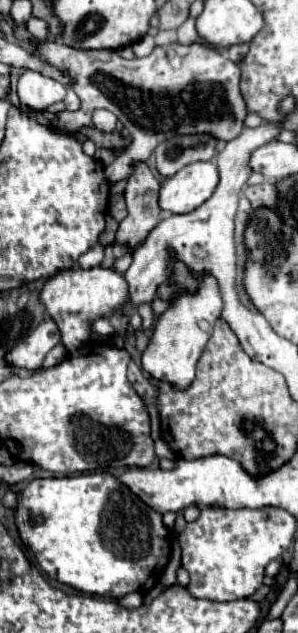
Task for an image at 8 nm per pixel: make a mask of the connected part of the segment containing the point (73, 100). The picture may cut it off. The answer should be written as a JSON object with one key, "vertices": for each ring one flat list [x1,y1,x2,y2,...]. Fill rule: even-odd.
{"vertices":[[73,90,67,92,67,98,65,100,61,100,57,104,45,108,45,112,51,112,51,114,57,114,61,110,79,110,79,98,77,98,77,94]]}

